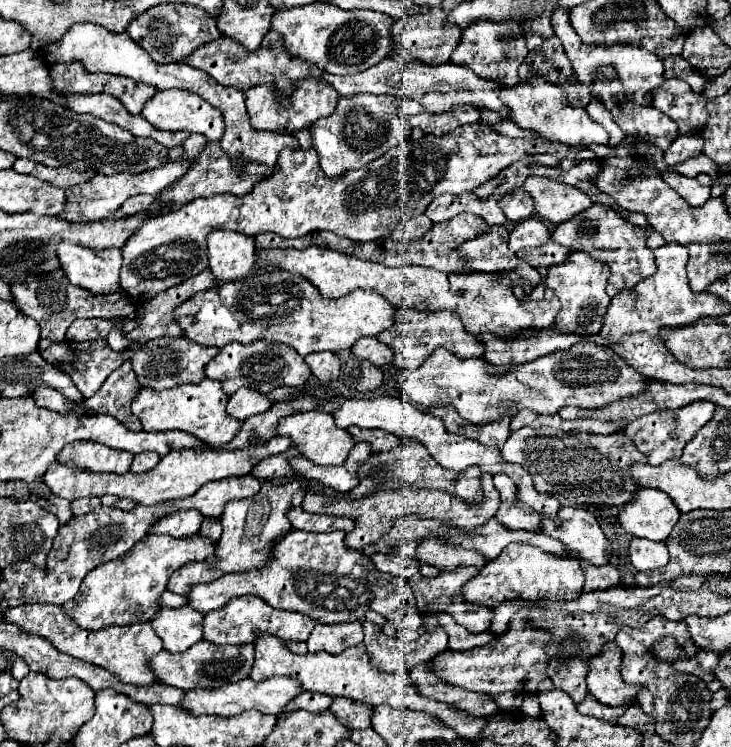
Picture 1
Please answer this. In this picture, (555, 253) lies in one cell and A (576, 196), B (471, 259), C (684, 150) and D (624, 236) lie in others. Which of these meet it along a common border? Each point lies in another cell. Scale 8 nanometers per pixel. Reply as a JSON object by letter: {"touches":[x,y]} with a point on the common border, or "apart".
{"A":"apart","B":{"touches":[533,268]},"C":"apart","D":{"touches":[560,244]}}

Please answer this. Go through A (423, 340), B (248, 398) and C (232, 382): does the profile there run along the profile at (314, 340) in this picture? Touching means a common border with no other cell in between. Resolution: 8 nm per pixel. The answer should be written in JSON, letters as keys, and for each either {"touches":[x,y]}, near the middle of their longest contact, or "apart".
{"A":{"touches":[391,326]},"B":"apart","C":{"touches":[265,341]}}

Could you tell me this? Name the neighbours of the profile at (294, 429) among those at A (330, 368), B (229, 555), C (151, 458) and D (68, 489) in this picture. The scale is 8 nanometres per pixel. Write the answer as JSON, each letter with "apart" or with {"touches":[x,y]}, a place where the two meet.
{"A":"apart","B":{"touches":[298,448]},"C":"apart","D":{"touches":[288,436]}}

